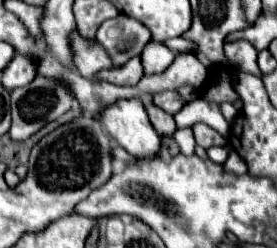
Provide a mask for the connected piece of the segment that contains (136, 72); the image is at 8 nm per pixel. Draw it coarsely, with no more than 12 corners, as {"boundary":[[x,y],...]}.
{"boundary":[[140,55],[122,69],[98,73],[100,79],[124,87],[136,85],[142,75]]}

